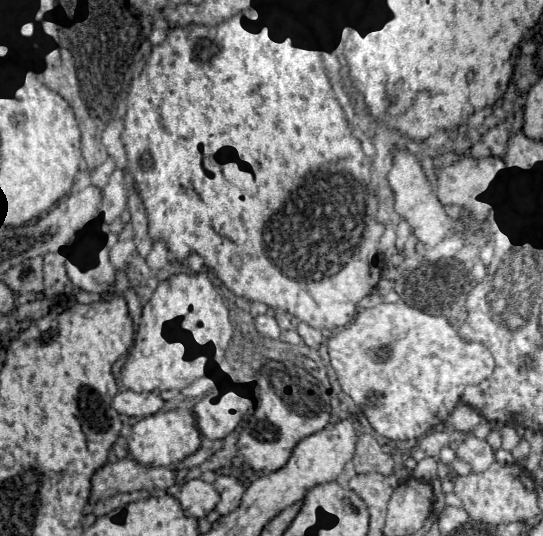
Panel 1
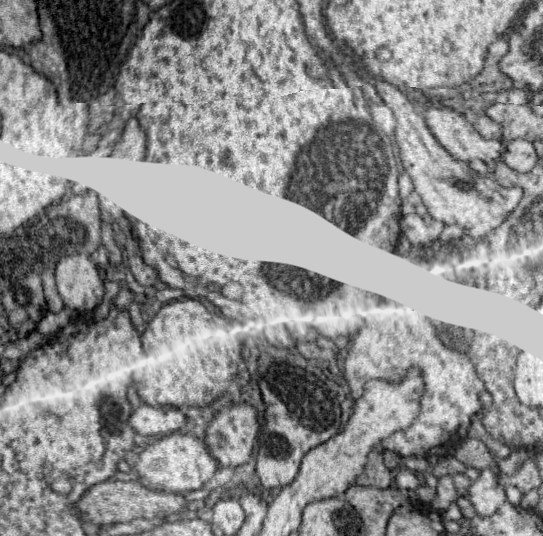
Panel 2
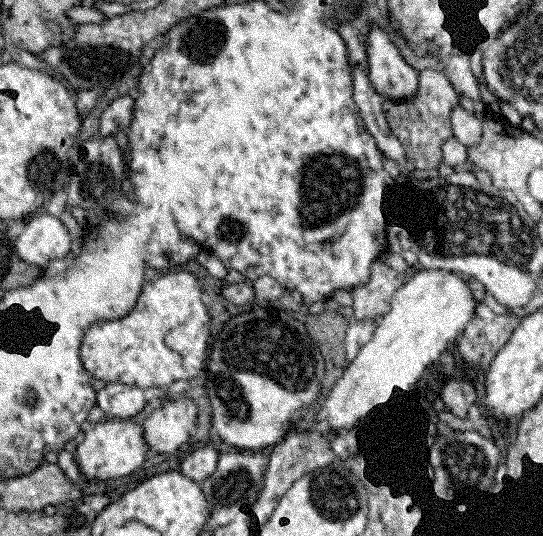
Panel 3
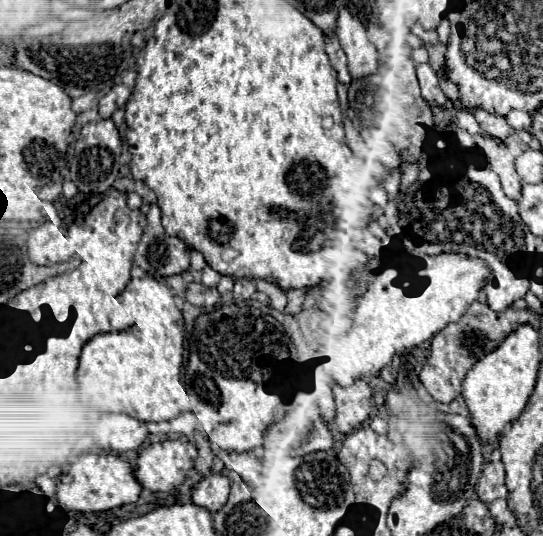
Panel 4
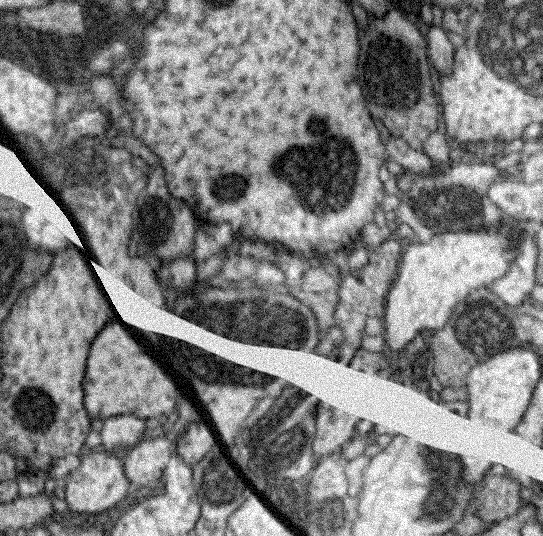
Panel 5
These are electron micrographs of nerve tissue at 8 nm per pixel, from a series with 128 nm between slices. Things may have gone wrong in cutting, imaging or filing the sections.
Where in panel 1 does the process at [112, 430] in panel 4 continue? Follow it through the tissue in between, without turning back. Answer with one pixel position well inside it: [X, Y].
[128, 403]

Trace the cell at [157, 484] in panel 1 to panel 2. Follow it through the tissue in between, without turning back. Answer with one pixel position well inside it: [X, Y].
[114, 502]

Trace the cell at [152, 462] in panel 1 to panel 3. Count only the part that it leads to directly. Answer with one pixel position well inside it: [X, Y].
[115, 449]

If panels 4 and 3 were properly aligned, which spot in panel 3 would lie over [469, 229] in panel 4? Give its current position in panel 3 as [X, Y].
[480, 240]

